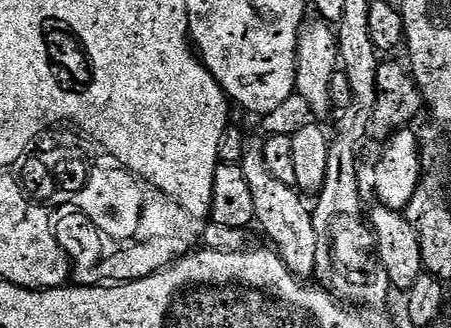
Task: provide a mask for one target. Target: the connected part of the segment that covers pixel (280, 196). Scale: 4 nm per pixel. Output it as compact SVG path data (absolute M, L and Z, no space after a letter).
M258 138L246 140L241 166L245 173L245 182L249 185L249 193L253 193L255 223L263 226L264 233L271 238L270 246L283 258L289 273L300 281L310 280L310 275L316 274L317 245L321 238L315 228L312 208L303 204L304 196L295 187L285 185L285 181L277 181L277 177L269 173L265 165L263 145Z

